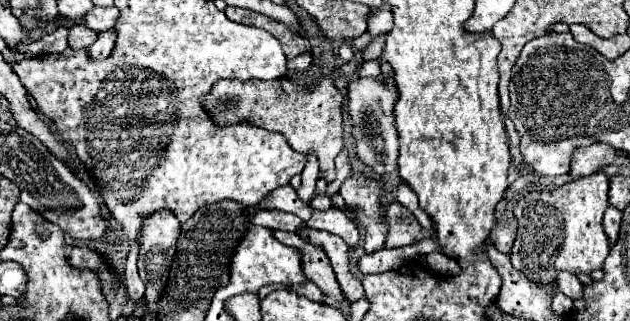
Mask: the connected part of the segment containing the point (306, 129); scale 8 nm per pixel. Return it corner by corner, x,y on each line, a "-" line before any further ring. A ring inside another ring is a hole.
349,62
344,64
340,69
335,70
331,76
323,76
313,88
303,90
299,86
295,86
289,78
277,78
277,80
219,80
213,84
211,94
207,94
207,100
201,100
203,110
209,114
209,118
213,118
219,126
233,126
239,122
247,122
271,132
279,132
285,136
285,140
289,142
289,146
295,152
301,154
309,154
313,152
319,160
319,172
321,178
327,180
327,184
331,184
335,180
335,158
337,154
343,150
343,116
341,116
341,92
335,88
335,81
340,76
352,75
357,70
357,64

